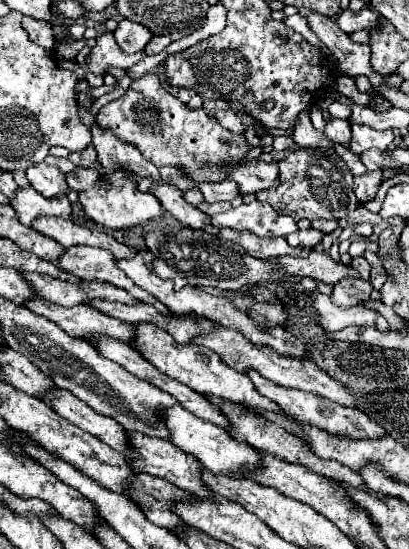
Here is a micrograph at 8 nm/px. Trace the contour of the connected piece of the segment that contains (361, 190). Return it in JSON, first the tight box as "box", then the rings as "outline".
{"box":[355,169,381,205],"outline":[[[381,169],[367,171],[367,173],[355,177],[355,195],[361,205],[365,201],[373,201],[373,197],[377,195],[379,183],[381,183]]]}

